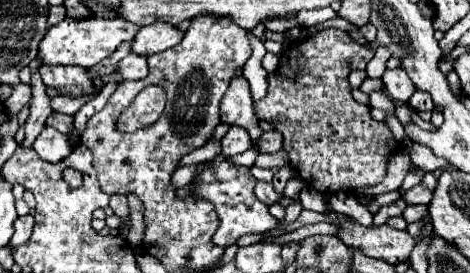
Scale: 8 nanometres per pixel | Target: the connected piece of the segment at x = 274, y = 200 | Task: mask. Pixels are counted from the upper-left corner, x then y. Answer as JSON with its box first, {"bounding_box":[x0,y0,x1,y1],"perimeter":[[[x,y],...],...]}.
{"bounding_box":[255,182,283,206],"perimeter":[[[257,182],[257,186],[255,186],[255,196],[257,196],[263,204],[267,204],[267,206],[279,204],[279,200],[283,198],[283,194],[275,192],[273,184],[267,184],[267,182]]]}

